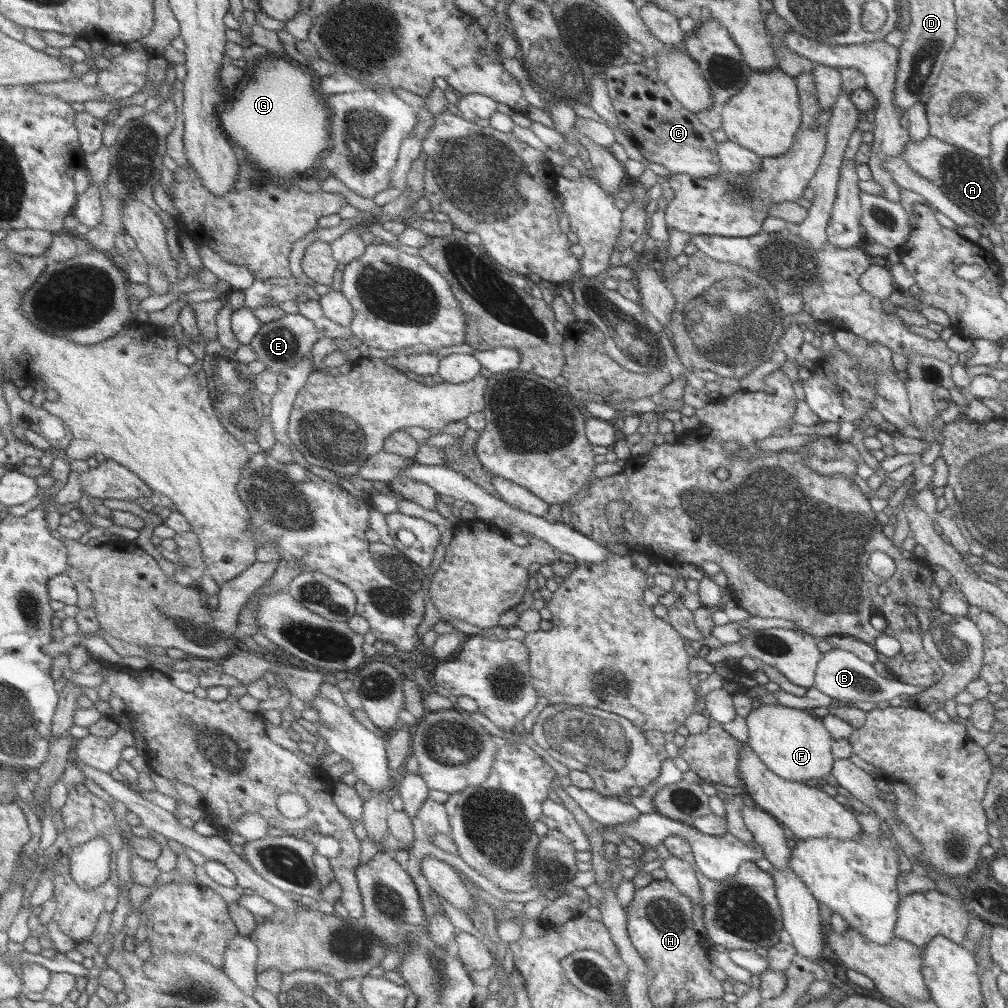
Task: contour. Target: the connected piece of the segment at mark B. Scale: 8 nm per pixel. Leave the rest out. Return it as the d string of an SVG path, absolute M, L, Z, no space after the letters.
M833 649L830 652L824 652L817 666L813 688L826 696L830 696L830 698L841 700L841 702L846 700L851 703L894 703L898 702L898 698L902 694L910 697L914 695L918 696L918 694L923 692L922 688L900 683L897 679L886 680L886 678L876 673L873 664L868 664L868 662L862 661L852 652L846 652L844 650Z

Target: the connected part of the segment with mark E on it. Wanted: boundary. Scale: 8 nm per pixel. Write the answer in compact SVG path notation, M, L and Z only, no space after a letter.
M290 313L276 322L264 323L251 345L257 352L258 360L265 364L266 370L280 374L298 366L305 358L311 356L314 347L322 337L313 320L300 313Z

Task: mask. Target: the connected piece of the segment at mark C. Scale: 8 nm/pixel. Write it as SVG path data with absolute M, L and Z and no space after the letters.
M644 62L626 63L608 67L600 76L605 80L605 86L612 99L619 130L630 139L646 160L663 166L671 175L689 175L696 179L708 179L720 173L720 160L716 154L718 143L712 136L712 131L700 123L694 112L682 108L656 70L648 69Z

